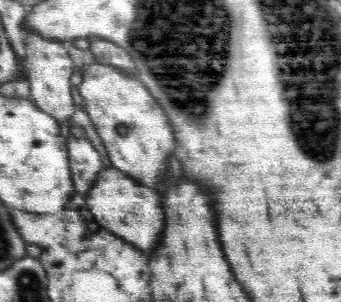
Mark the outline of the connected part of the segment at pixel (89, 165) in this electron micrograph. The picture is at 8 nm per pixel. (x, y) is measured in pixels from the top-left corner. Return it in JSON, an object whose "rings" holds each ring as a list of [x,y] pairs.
{"rings":[[[70,135],[66,139],[72,182],[77,193],[81,193],[85,198],[93,183],[96,183],[97,175],[104,169],[103,161],[87,138],[75,138]]]}

